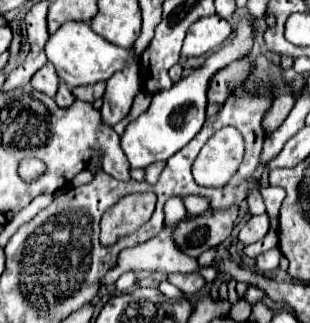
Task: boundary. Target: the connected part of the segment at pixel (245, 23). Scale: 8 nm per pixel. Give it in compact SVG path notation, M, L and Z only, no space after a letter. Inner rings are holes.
M240 17L236 23L236 37L224 45L224 49L216 51L214 55L210 55L202 67L198 67L194 73L190 73L188 77L184 77L182 81L174 83L170 89L166 91L158 91L156 95L152 95L152 103L150 107L134 121L128 123L124 135L120 137L120 145L124 155L128 157L130 165L134 169L138 167L148 167L154 161L166 161L168 157L172 157L176 151L180 151L204 125L204 111L206 111L206 87L210 81L210 75L214 75L214 71L226 67L228 63L240 59L244 53L250 51L252 41L254 41L254 23L248 17Z

